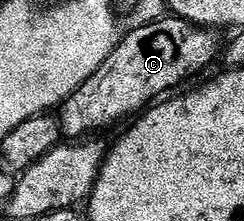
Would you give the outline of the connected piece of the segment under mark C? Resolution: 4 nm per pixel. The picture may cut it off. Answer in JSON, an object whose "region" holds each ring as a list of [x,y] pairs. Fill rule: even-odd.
{"region":[[[165,16],[135,28],[121,37],[102,68],[64,99],[58,110],[58,121],[65,139],[84,140],[95,135],[92,134],[95,130],[108,130],[123,118],[139,115],[161,96],[171,95],[175,86],[202,73],[222,54],[222,41],[215,29],[193,26],[185,18]]]}

